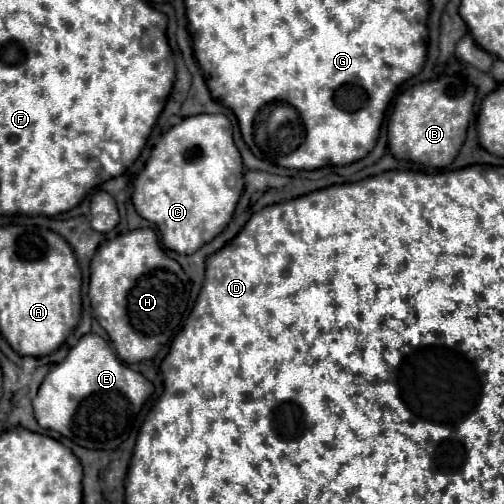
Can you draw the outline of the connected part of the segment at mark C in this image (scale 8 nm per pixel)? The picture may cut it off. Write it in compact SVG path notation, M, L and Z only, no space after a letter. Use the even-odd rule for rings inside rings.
M197 114L183 118L179 124L169 128L169 132L153 148L145 164L145 170L135 180L131 200L139 216L143 216L159 228L161 242L165 248L175 250L179 254L193 254L227 228L241 192L243 162L237 146L233 144L229 118L225 114Z

